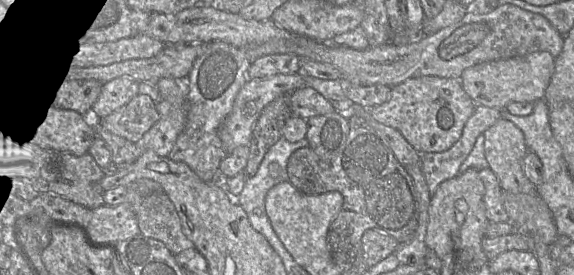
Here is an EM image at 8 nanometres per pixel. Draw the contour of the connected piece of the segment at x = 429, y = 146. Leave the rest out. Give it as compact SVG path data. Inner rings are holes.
M421 76L392 87L389 99L369 111L377 122L398 130L418 153L437 153L448 150L460 138L475 107L459 79Z

